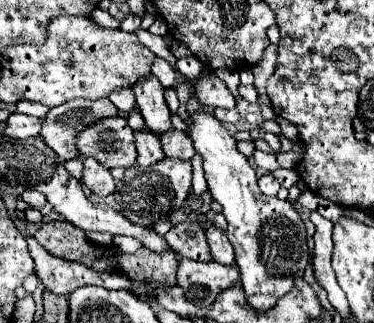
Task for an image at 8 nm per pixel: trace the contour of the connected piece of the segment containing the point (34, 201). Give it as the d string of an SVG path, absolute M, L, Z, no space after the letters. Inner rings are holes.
M24 191L22 199L32 207L32 209L42 209L46 205L46 197L42 197L38 191Z

